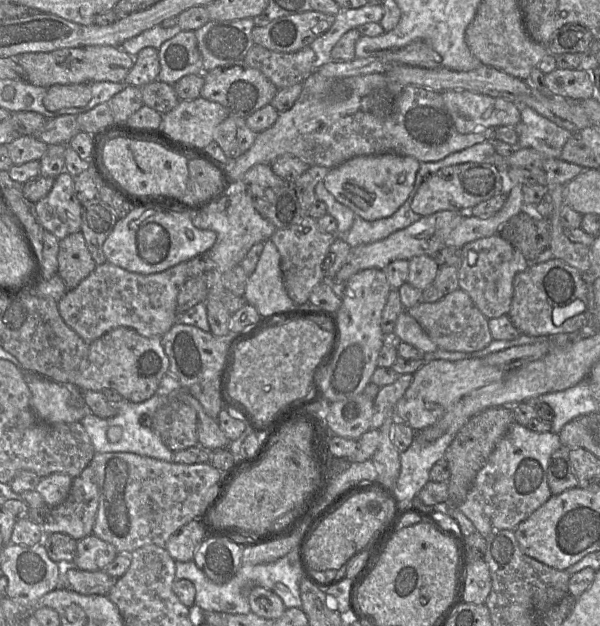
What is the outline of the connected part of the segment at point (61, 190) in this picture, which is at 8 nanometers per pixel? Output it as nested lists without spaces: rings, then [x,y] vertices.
[[[66,171],[55,178],[50,192],[32,206],[39,224],[59,240],[81,229],[82,203],[76,196],[73,176]]]

